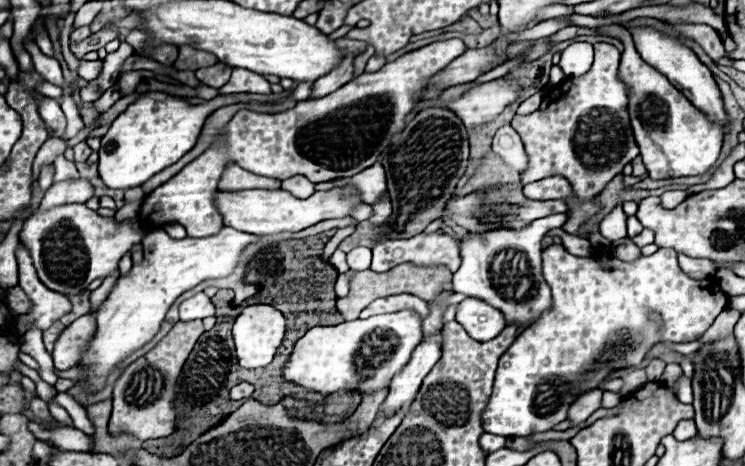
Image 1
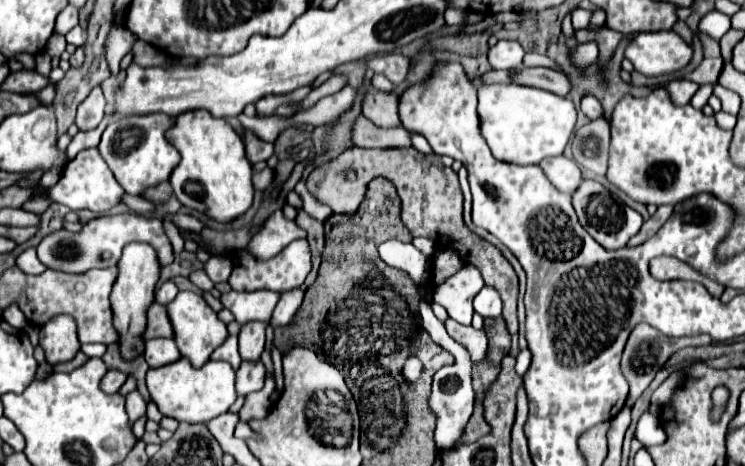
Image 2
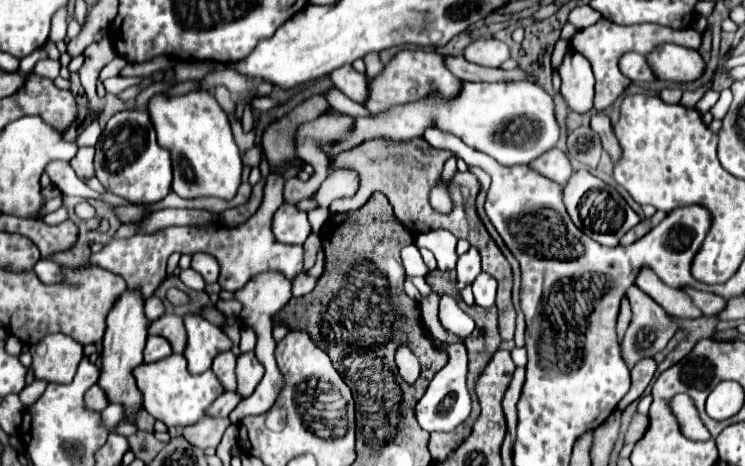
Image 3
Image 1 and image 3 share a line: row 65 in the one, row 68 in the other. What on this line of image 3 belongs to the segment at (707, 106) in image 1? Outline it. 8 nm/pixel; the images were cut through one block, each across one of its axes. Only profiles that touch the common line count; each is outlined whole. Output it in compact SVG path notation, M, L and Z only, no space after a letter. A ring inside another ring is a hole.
M658 44L646 60L658 80L692 82L704 72L704 60L700 54L678 44Z

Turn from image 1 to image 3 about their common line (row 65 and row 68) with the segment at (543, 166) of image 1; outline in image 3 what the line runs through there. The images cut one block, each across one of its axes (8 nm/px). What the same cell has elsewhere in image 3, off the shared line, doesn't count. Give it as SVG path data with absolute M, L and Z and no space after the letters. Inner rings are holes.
M600 18L596 24L578 30L572 40L570 40L570 48L574 48L576 52L584 54L594 70L594 78L596 78L596 102L594 102L594 110L602 112L604 108L608 108L610 104L616 102L616 98L624 92L624 88L630 84L630 80L620 72L618 68L618 60L620 56L628 54L628 52L638 52L638 54L648 54L652 52L654 46L658 46L660 42L672 42L672 44L680 44L680 46L688 46L688 48L698 48L700 46L700 38L702 34L692 30L692 28L684 28L684 30L674 30L668 26L660 26L660 24L636 24L636 26L620 26L614 24L606 18Z

